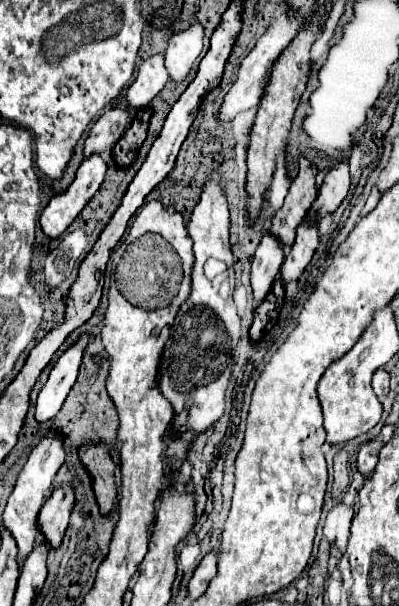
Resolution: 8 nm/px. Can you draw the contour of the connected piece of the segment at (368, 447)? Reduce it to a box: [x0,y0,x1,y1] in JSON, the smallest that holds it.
[357,439,383,477]

